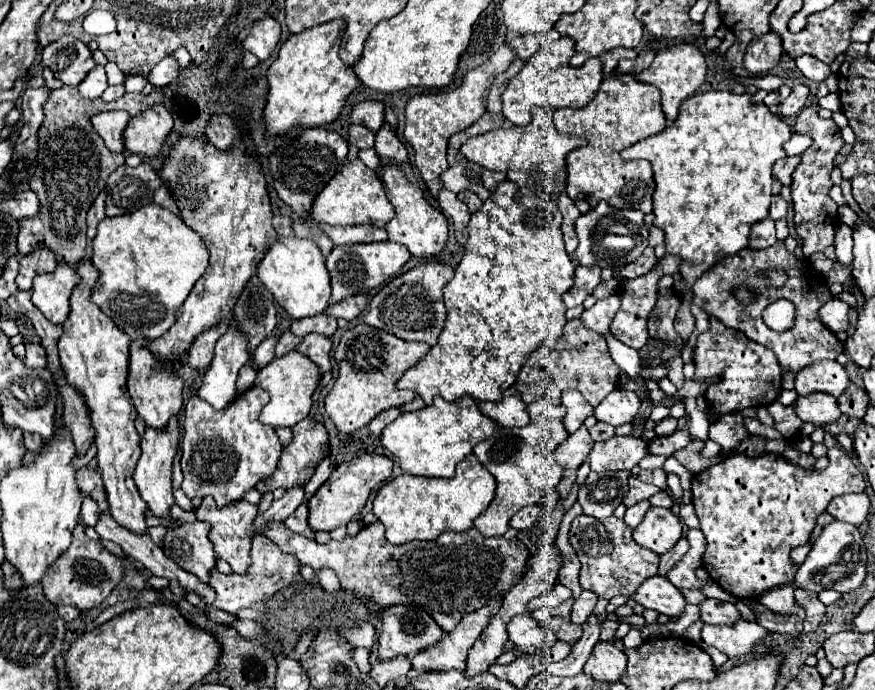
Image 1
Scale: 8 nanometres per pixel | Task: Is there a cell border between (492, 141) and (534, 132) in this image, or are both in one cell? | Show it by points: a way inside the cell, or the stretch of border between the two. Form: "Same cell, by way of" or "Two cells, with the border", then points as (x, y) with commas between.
Same cell, by way of (499, 145), (514, 137)

